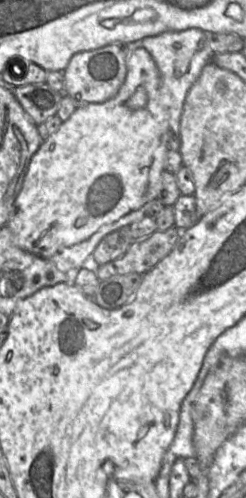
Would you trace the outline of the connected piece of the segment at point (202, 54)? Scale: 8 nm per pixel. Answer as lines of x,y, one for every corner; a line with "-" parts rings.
197,28
168,31
156,36
145,37
141,40
141,46
151,55
160,74
164,104
169,112
168,149
179,151
179,125
185,97
203,67
211,61
214,54
209,46
207,33

